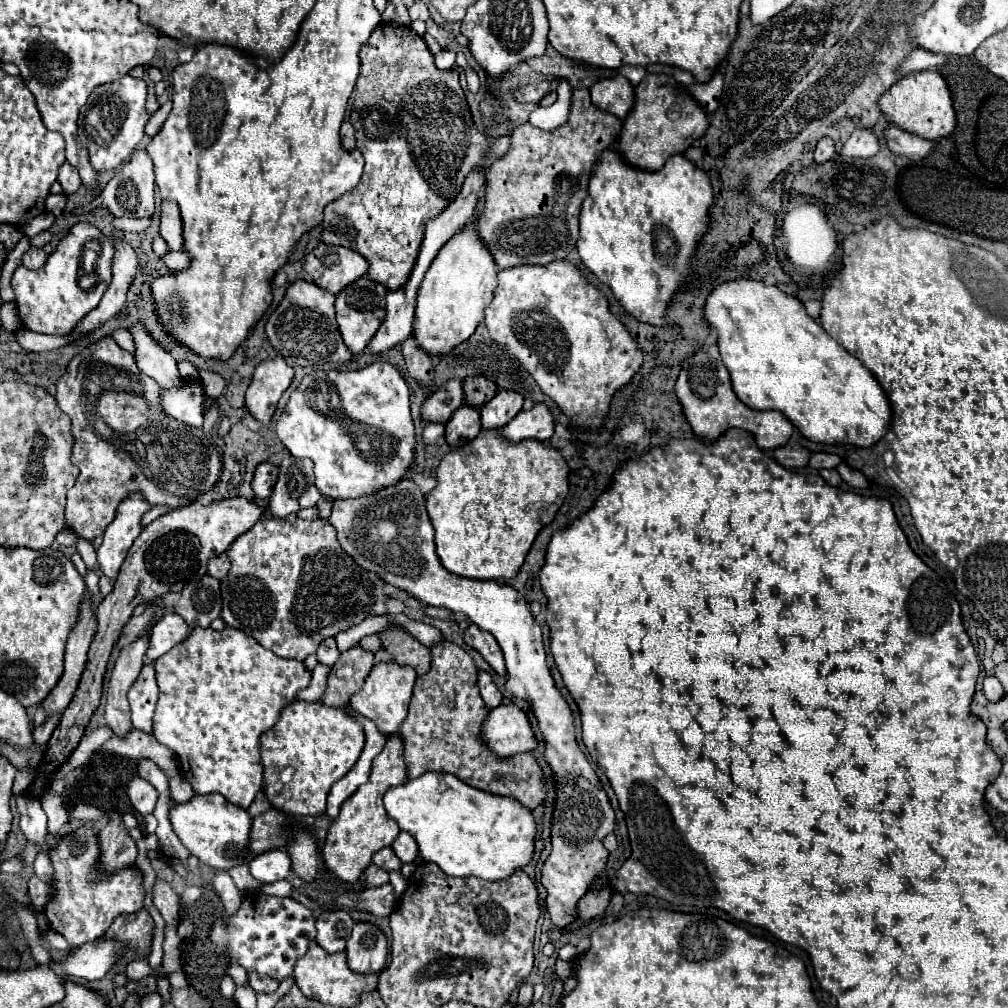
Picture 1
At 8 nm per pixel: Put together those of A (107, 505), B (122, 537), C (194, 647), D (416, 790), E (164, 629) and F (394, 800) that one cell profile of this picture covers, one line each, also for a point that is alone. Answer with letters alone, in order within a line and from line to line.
A
B
C
D F
E

